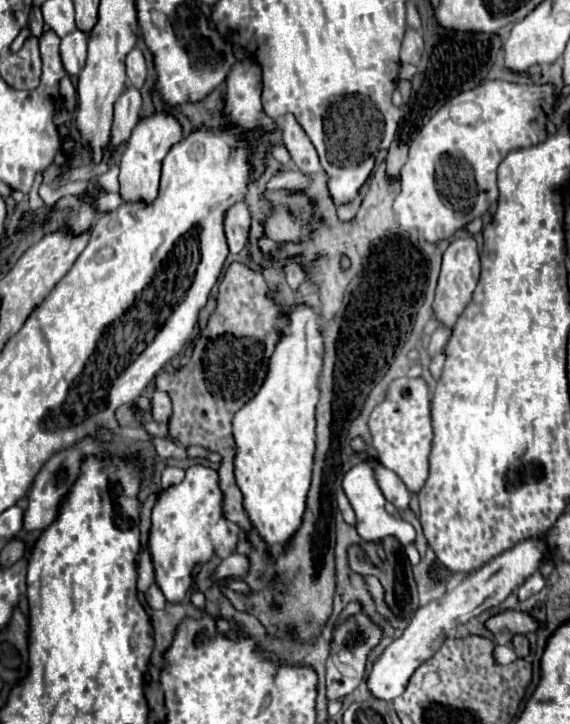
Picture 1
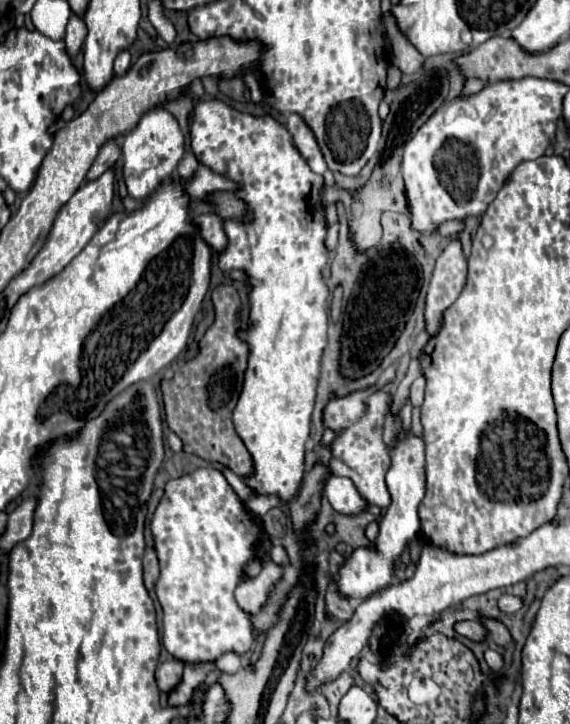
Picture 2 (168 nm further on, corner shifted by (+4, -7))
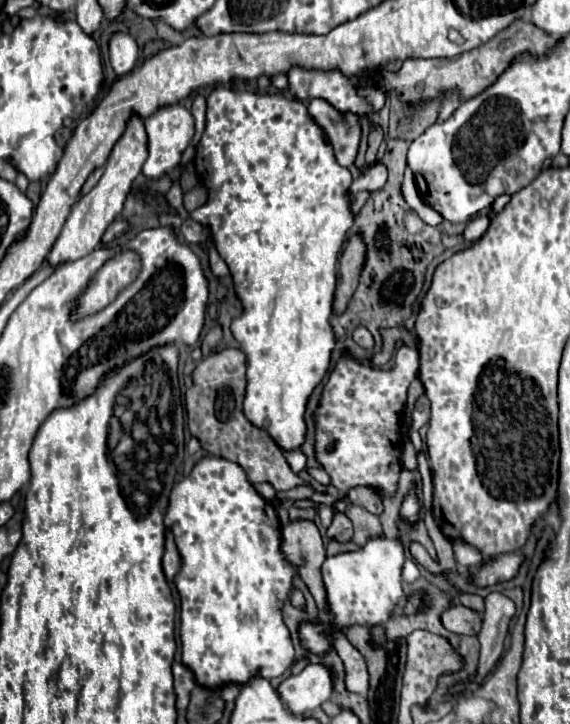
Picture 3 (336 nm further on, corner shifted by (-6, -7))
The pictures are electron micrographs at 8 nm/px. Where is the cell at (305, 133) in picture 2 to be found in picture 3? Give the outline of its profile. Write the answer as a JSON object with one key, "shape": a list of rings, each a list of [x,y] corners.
{"shape":[[[310,100],[308,114],[322,128],[328,144],[334,148],[336,162],[344,168],[352,166],[360,142],[358,120],[354,120],[354,116],[338,116],[338,112],[324,100]]]}

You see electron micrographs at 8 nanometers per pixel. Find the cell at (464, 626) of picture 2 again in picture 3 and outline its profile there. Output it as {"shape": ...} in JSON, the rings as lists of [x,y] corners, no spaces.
{"shape":[[[458,604],[458,606],[452,606],[448,612],[444,612],[442,624],[450,632],[470,634],[472,636],[472,634],[478,634],[480,632],[482,616],[478,616],[474,610],[468,610],[462,604]]]}

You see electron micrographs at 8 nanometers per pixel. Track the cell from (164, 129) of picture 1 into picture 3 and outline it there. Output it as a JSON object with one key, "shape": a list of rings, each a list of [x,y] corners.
{"shape":[[[172,104],[172,106],[160,108],[158,112],[154,112],[154,116],[146,118],[144,126],[146,126],[146,134],[148,134],[148,158],[142,166],[142,174],[154,182],[180,164],[182,152],[186,150],[186,146],[190,144],[190,140],[194,136],[194,118],[184,106]]]}

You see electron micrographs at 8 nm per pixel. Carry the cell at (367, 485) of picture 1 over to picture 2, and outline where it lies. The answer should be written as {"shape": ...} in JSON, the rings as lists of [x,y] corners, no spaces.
{"shape":[[[330,476],[328,484],[324,484],[324,494],[330,500],[334,510],[338,510],[342,514],[348,514],[348,516],[362,514],[368,506],[368,502],[360,496],[356,486],[348,478]]]}

